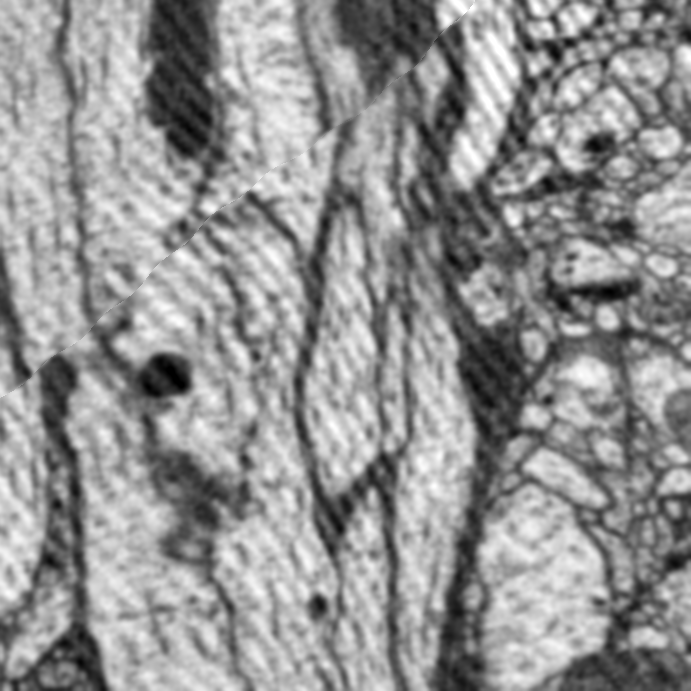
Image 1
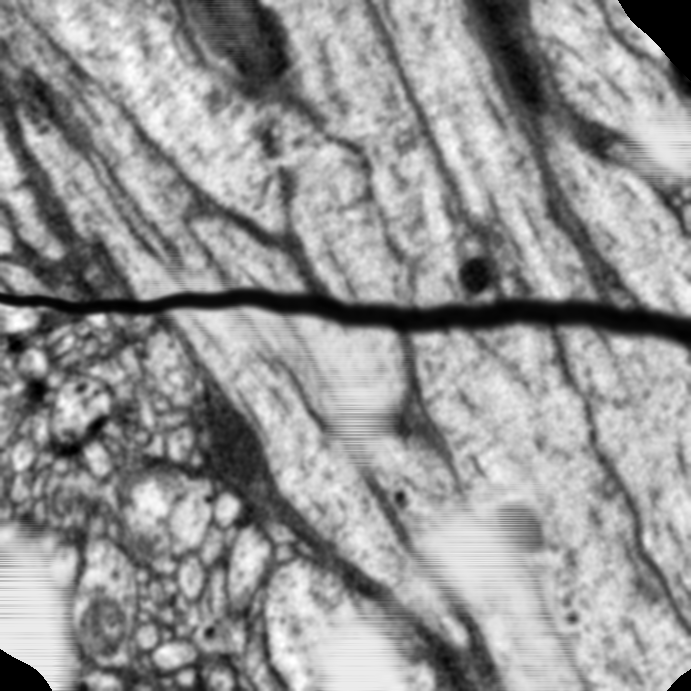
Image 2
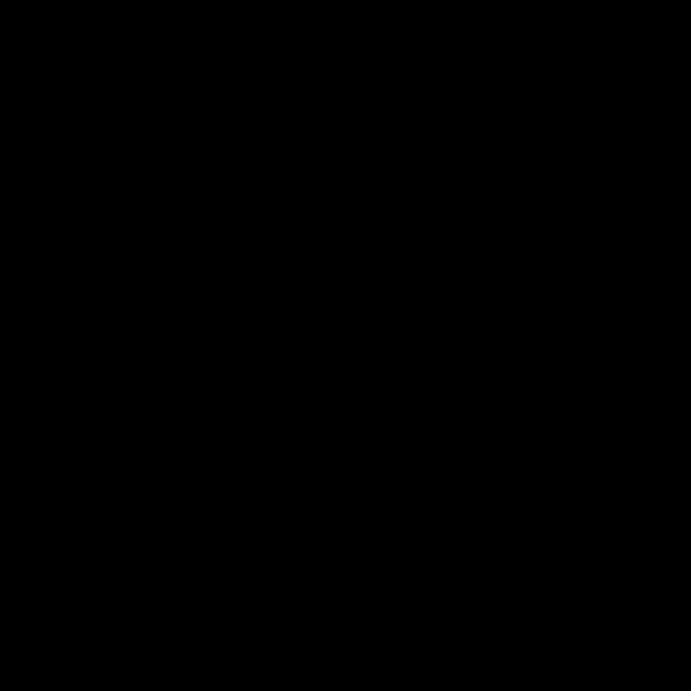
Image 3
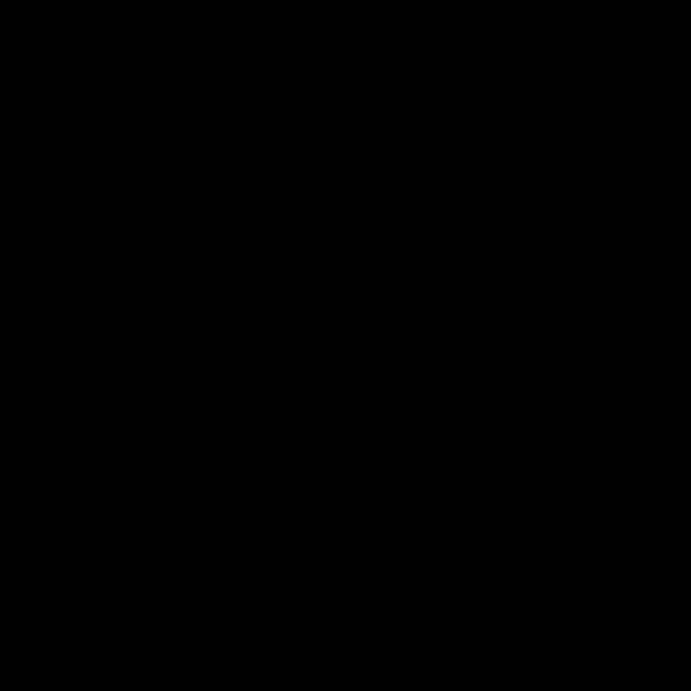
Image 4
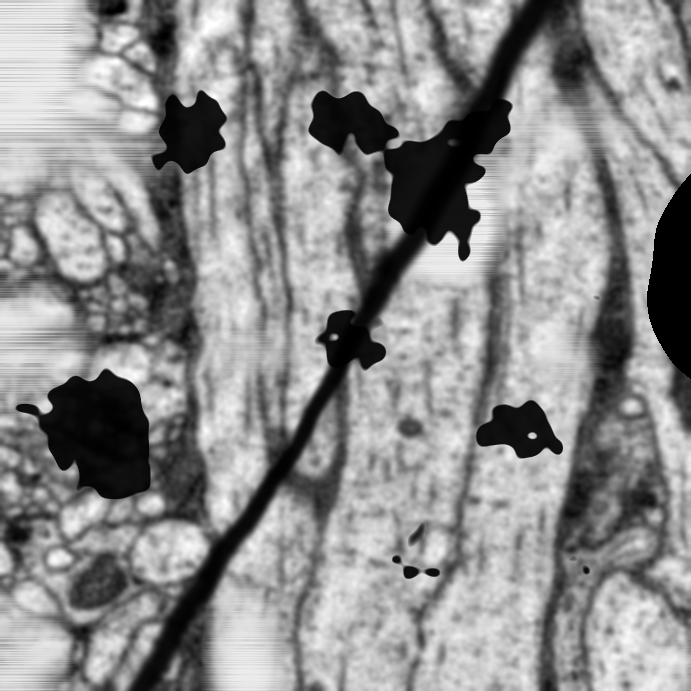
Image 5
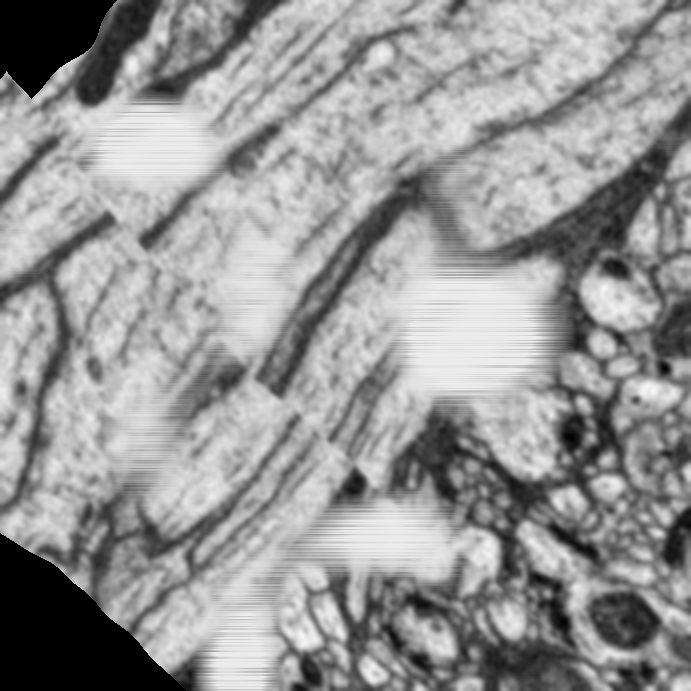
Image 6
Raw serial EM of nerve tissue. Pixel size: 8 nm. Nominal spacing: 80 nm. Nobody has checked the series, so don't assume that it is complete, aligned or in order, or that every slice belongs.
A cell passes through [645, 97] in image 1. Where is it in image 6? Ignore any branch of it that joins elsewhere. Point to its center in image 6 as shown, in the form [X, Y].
[423, 633]

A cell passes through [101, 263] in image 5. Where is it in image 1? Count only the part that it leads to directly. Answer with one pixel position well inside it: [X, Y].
[590, 134]

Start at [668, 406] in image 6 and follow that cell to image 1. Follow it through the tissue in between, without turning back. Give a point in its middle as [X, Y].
[610, 453]

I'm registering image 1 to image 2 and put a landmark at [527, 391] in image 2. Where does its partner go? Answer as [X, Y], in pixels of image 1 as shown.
[245, 531]

